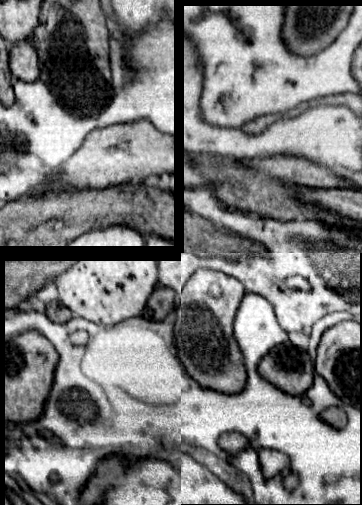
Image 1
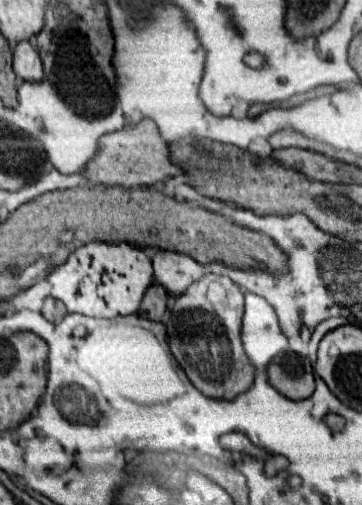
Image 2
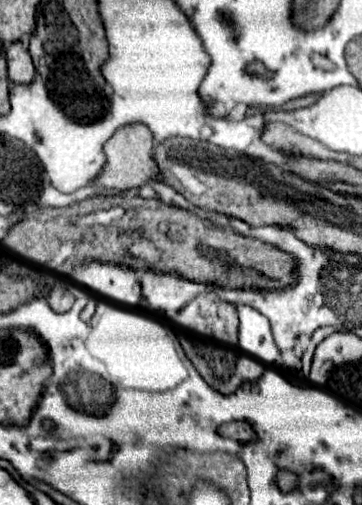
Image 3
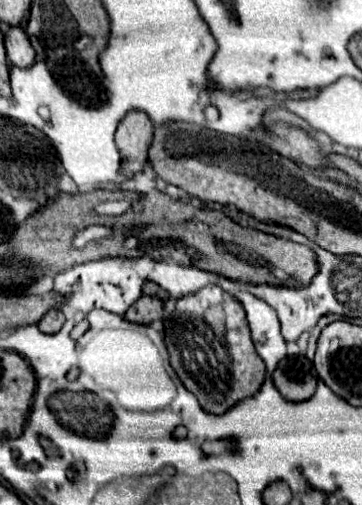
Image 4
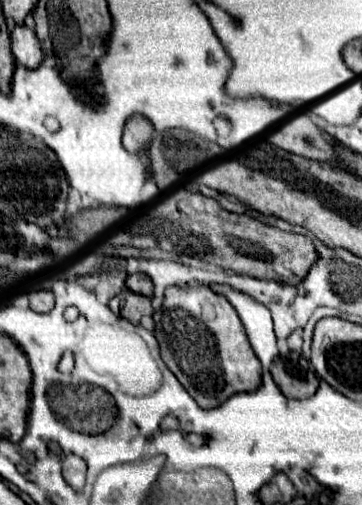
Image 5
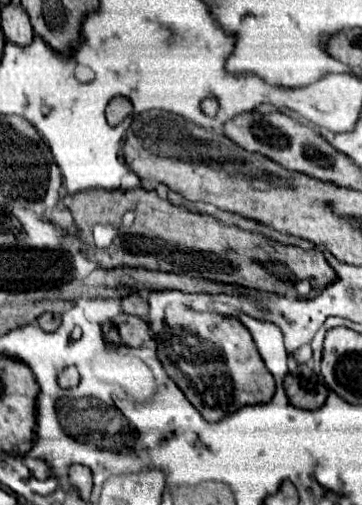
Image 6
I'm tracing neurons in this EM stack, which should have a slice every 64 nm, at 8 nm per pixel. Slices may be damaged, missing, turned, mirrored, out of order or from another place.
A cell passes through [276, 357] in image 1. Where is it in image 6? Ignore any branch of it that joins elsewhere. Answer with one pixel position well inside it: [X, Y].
[306, 391]

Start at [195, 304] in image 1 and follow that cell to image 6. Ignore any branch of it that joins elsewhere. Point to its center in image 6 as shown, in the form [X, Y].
[213, 357]

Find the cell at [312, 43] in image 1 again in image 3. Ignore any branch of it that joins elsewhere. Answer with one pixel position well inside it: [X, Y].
[315, 3]

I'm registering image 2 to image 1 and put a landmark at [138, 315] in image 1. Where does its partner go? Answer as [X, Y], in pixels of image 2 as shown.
[136, 308]

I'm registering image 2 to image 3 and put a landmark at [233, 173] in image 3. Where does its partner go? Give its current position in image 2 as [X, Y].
[237, 165]

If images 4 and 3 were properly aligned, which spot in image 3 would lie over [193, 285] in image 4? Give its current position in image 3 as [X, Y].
[183, 302]

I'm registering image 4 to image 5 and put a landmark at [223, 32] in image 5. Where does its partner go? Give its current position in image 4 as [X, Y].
[213, 14]

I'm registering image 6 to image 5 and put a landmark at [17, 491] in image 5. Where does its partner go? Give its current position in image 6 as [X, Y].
[24, 500]

